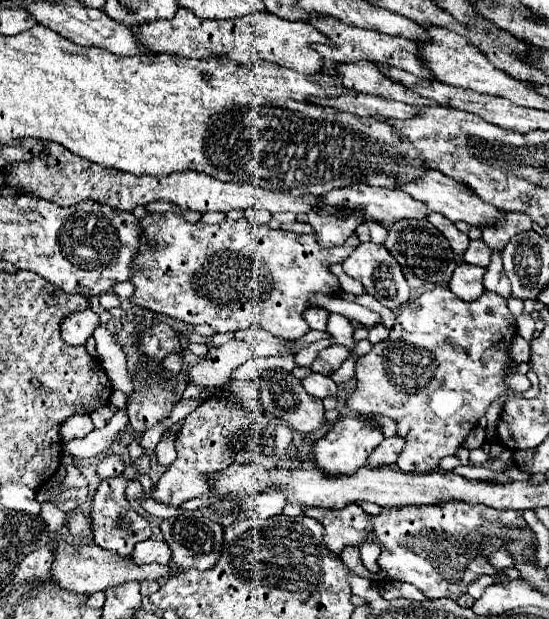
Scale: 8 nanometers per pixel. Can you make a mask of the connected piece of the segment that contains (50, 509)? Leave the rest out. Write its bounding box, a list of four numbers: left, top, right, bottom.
[41,499,171,593]

